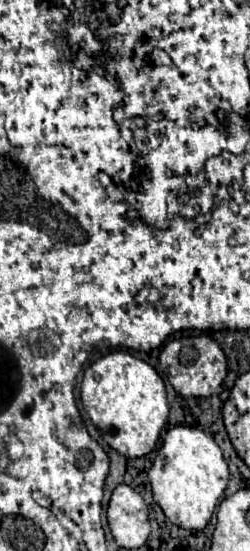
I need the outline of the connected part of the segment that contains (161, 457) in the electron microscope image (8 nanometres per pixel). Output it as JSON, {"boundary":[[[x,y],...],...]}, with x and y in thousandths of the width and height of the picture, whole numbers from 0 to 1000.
{"boundary":[[[696,773],[672,780],[592,857],[616,907],[656,936],[744,962],[808,962],[840,947],[912,878],[912,864],[912,842],[856,795],[760,773]]]}

